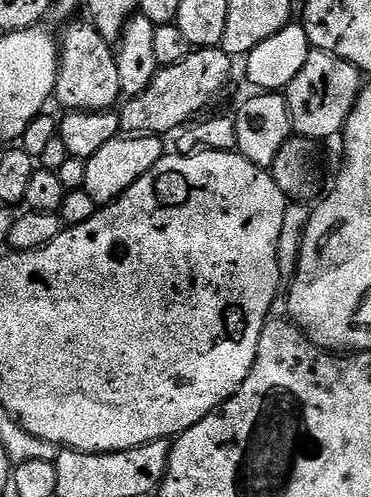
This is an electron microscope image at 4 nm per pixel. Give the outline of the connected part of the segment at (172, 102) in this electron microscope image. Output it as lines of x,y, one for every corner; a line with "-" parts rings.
197,48
179,60
179,64
160,67
151,84
147,84
139,96
124,99
119,110
121,134
166,136
165,134
172,135
180,131
186,124
204,115
208,111
205,109
224,92
225,85
233,74
233,62
234,59
224,54
220,48

